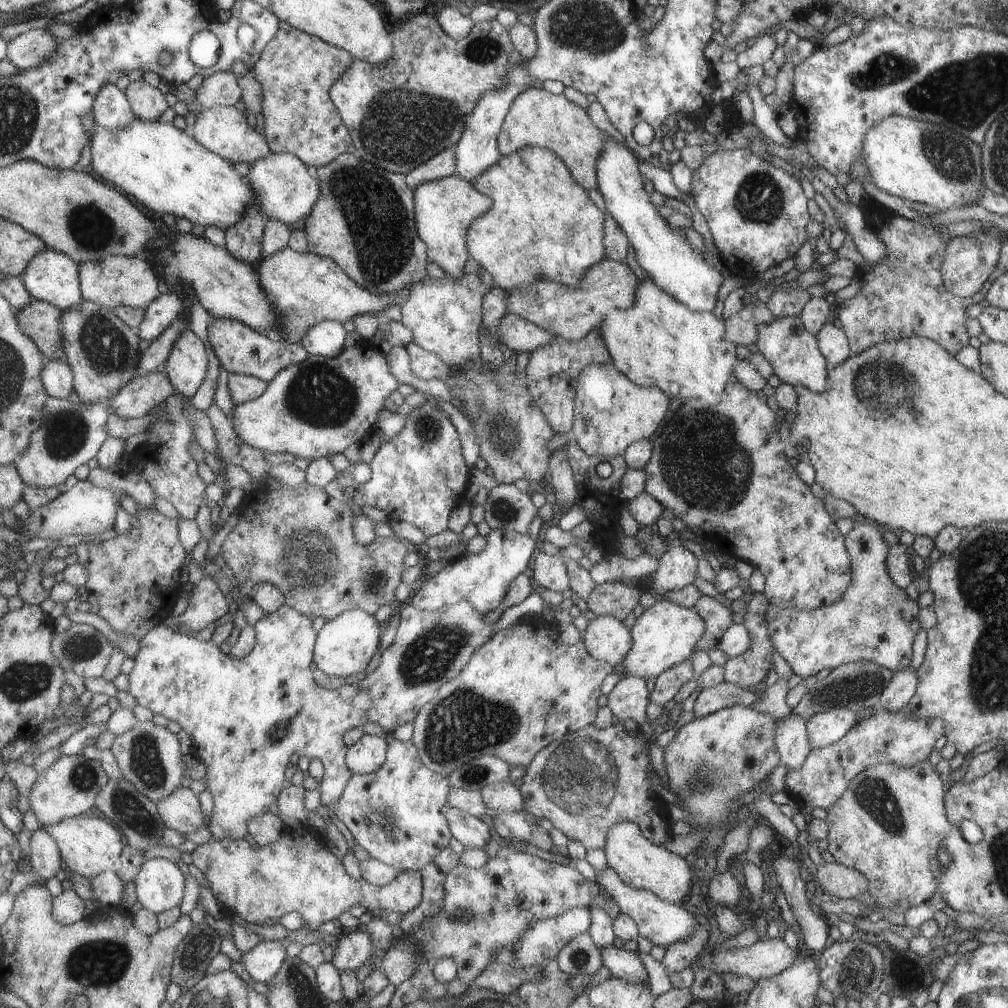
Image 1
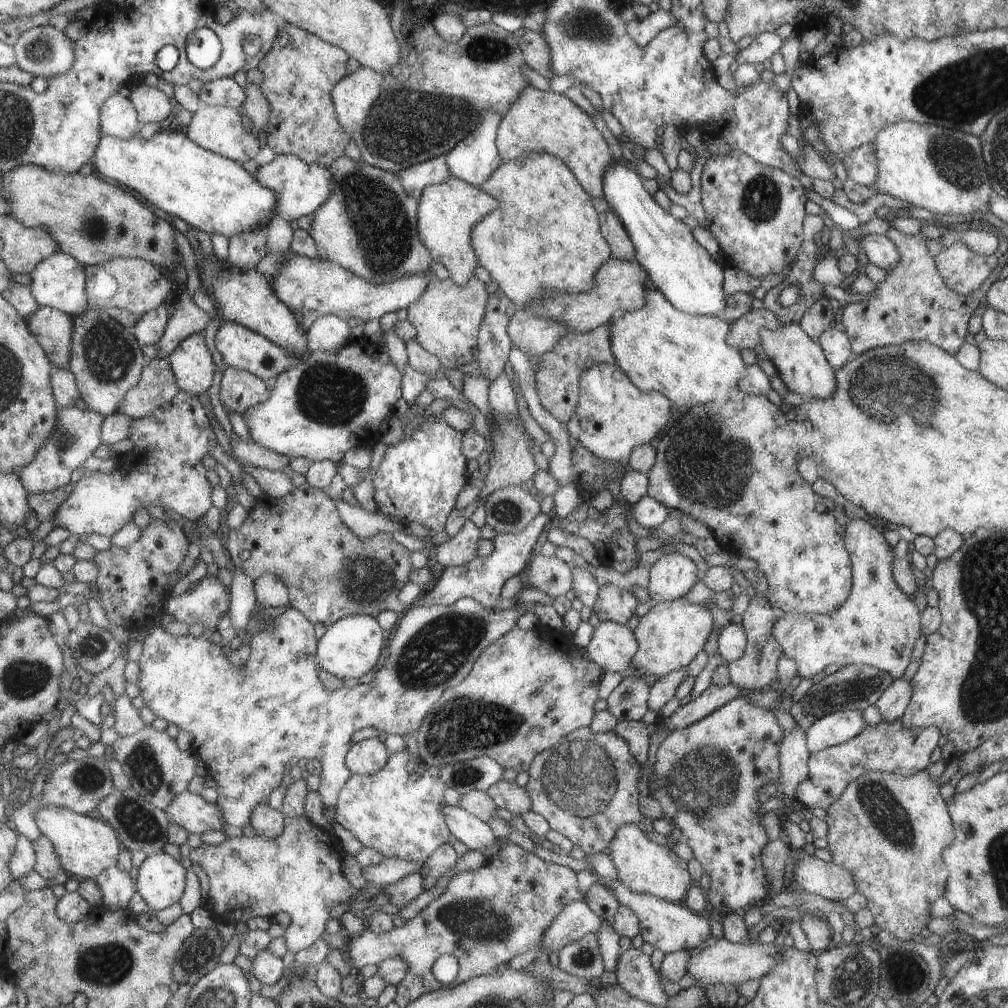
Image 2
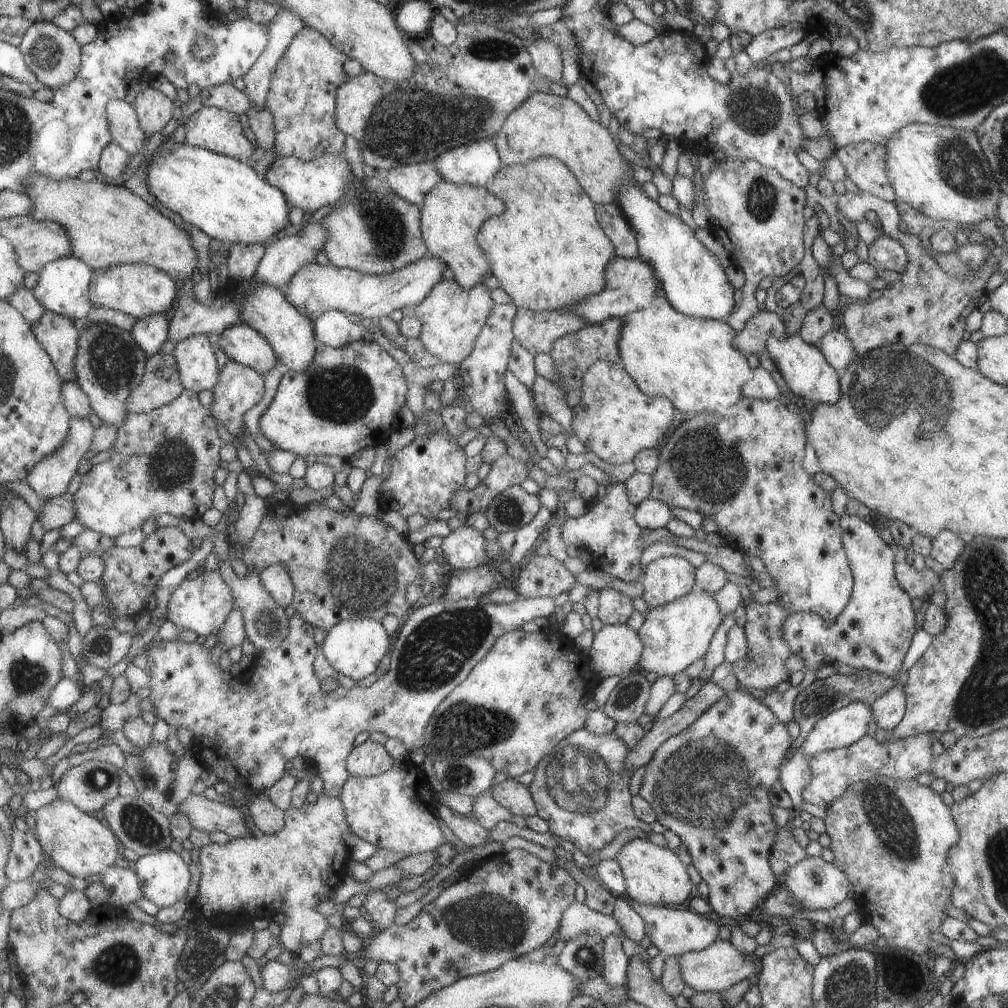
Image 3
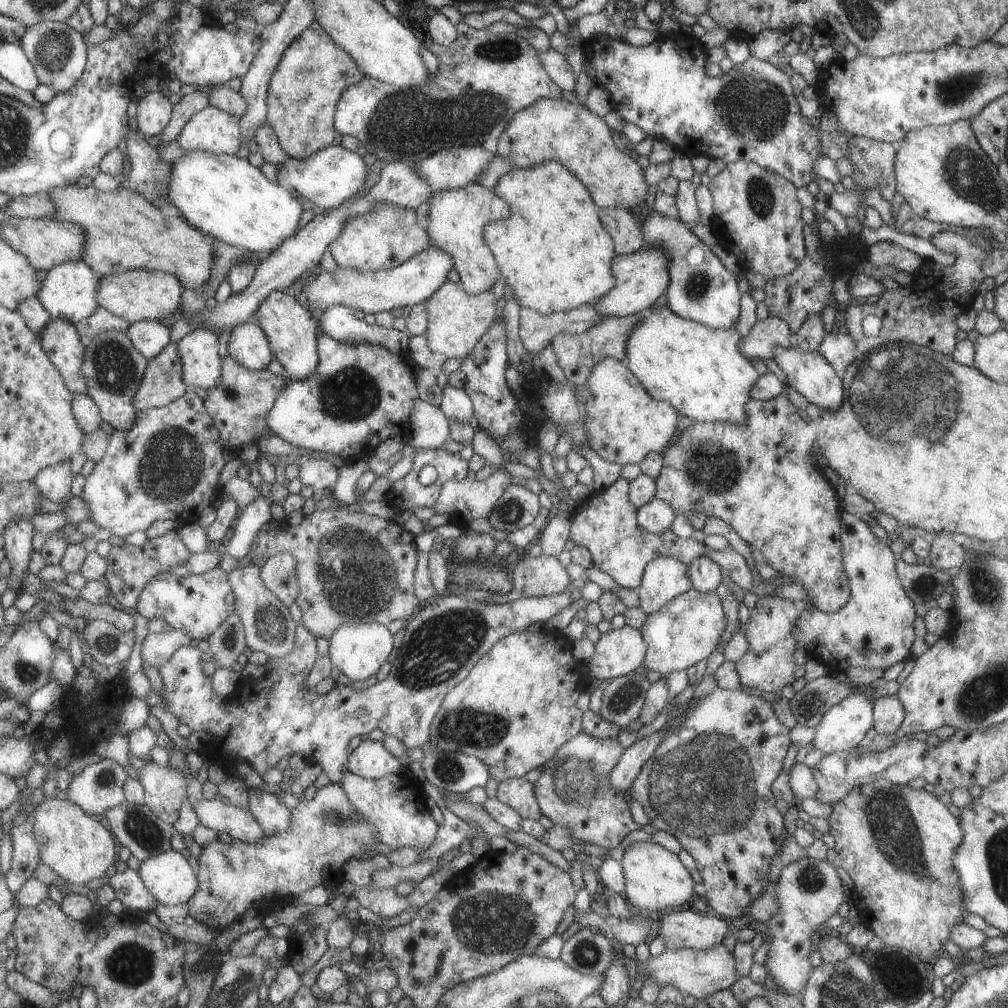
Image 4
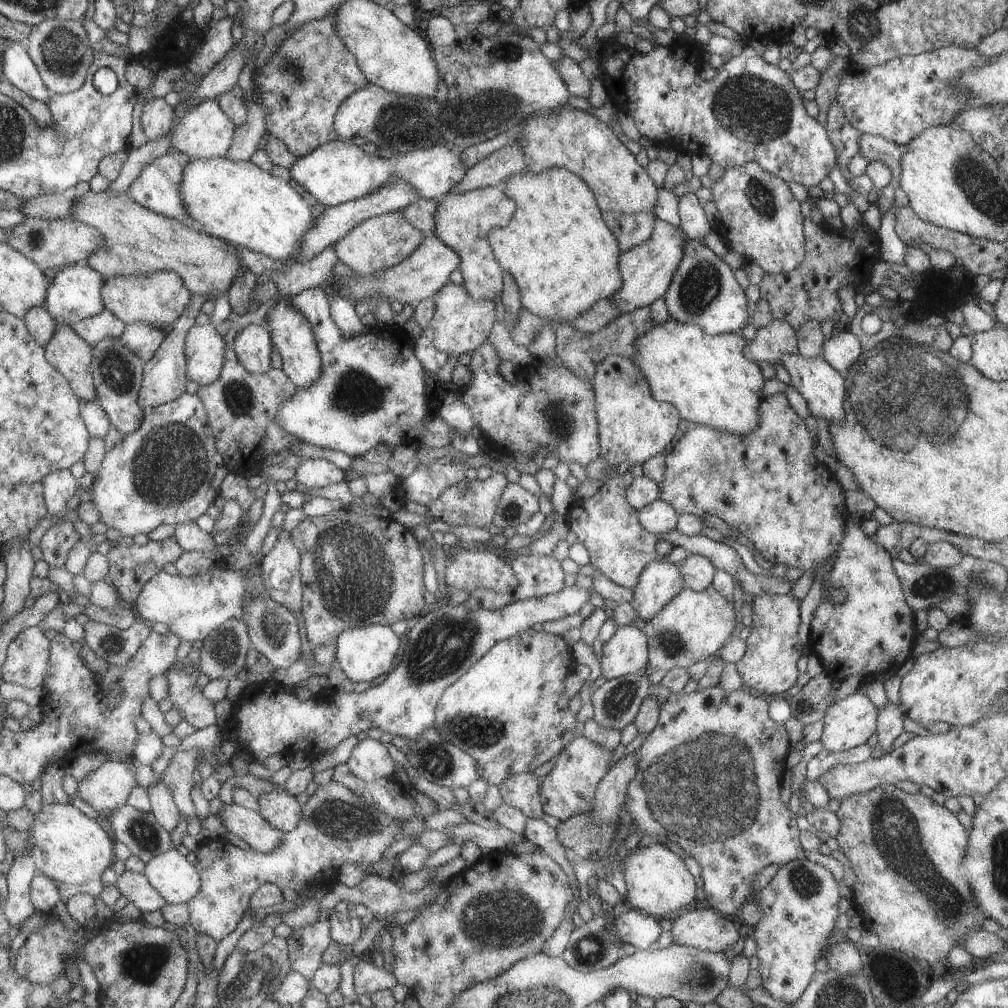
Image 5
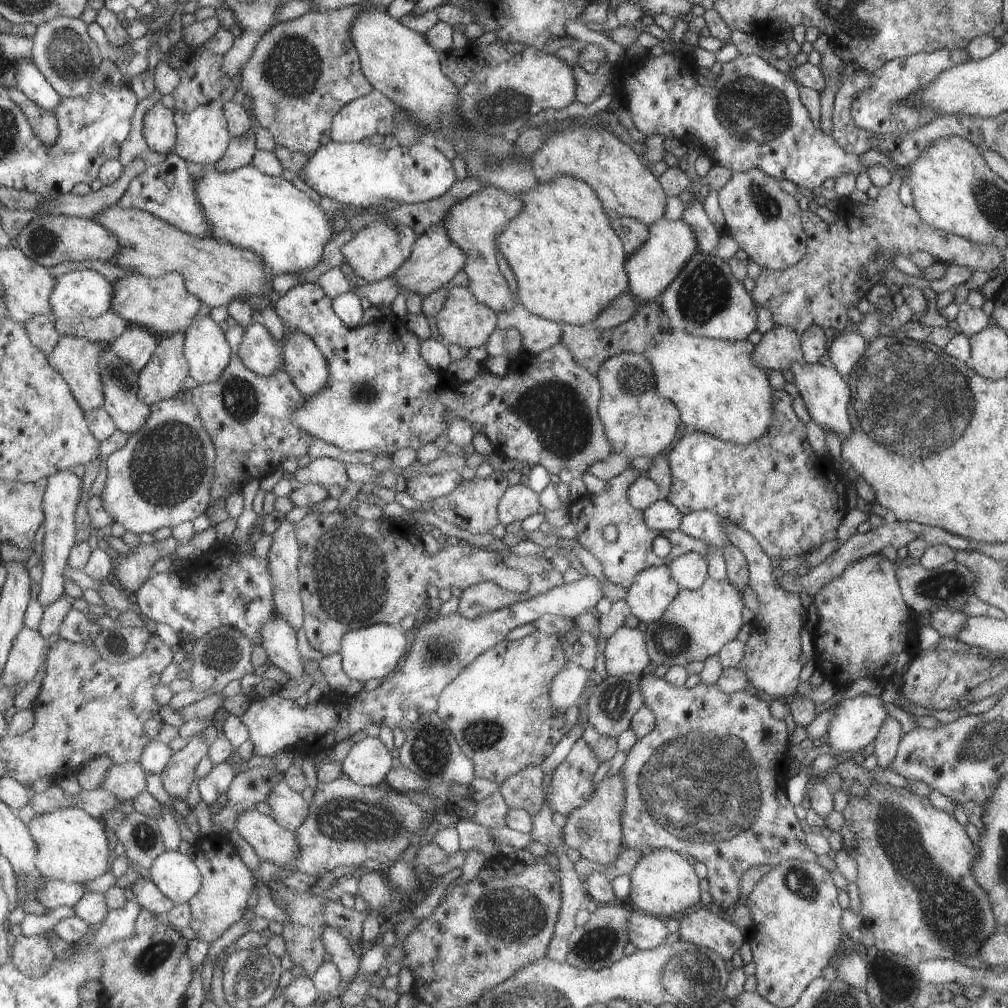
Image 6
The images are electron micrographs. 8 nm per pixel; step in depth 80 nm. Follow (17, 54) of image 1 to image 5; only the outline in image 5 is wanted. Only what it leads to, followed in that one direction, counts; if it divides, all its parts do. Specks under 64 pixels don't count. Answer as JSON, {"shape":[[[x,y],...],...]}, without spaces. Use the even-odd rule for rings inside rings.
{"shape":[[[47,19],[32,28],[26,45],[33,62],[40,70],[45,84],[53,94],[67,94],[76,90],[86,81],[94,54],[87,30],[79,21],[69,19]]]}

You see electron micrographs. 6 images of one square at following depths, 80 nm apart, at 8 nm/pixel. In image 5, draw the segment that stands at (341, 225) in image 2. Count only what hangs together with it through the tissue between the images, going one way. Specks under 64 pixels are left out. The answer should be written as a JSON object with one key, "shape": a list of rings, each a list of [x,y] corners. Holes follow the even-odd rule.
{"shape":[[[394,210],[358,222],[345,236],[337,239],[332,247],[339,262],[348,266],[353,274],[363,276],[393,267],[409,258],[420,246],[423,236],[425,234],[404,219],[400,210]]]}

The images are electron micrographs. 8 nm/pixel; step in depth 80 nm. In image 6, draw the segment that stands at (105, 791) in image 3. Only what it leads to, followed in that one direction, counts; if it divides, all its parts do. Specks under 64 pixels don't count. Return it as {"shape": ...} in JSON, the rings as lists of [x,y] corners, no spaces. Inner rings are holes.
{"shape":[[[137,761],[115,765],[106,772],[102,786],[118,799],[130,802],[147,786],[147,772]]]}

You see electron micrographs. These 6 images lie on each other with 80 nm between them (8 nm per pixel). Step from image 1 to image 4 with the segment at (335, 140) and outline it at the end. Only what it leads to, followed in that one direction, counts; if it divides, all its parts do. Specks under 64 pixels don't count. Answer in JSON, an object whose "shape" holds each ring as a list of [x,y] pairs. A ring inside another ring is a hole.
{"shape":[[[317,21],[296,36],[284,50],[277,66],[271,73],[266,96],[266,121],[274,130],[281,150],[291,158],[306,159],[315,151],[331,145],[339,145],[341,134],[334,127],[334,112],[343,91],[358,83],[363,74],[358,71],[356,62],[343,49],[340,49]]]}

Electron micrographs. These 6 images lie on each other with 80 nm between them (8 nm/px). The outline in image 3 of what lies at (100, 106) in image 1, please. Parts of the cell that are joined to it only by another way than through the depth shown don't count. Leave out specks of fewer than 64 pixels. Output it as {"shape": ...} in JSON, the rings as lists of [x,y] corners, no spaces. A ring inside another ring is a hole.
{"shape":[[[115,99],[107,107],[107,114],[114,140],[132,155],[141,152],[146,134],[143,134],[134,103]]]}

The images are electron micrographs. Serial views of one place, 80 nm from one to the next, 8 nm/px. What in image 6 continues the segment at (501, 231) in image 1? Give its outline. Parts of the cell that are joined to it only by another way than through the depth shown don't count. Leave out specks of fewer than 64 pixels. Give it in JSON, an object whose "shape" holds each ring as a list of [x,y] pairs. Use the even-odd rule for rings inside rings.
{"shape":[[[567,174],[547,182],[538,181],[537,187],[515,196],[522,202],[522,210],[510,220],[495,242],[498,242],[499,252],[514,274],[518,302],[535,316],[559,324],[587,325],[629,286],[625,272],[627,255],[622,242],[609,226],[599,196],[586,182]]]}

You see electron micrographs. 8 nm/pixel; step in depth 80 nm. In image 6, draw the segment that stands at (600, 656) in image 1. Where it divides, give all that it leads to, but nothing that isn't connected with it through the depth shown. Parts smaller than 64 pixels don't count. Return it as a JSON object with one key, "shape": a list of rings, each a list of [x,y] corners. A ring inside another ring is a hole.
{"shape":[[[618,627],[606,640],[602,654],[608,676],[641,676],[641,670],[649,662],[645,633],[637,627]]]}

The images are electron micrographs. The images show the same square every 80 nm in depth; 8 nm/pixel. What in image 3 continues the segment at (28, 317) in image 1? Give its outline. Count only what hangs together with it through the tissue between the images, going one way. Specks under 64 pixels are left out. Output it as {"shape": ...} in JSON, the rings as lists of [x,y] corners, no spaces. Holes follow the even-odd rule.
{"shape":[[[45,311],[41,318],[33,323],[34,333],[50,353],[65,381],[77,381],[75,359],[79,350],[81,329],[76,322],[53,311]]]}

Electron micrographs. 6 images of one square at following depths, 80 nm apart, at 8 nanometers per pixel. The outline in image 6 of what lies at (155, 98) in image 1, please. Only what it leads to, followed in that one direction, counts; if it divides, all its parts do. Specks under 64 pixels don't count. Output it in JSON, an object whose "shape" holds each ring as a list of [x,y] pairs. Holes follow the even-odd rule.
{"shape":[[[161,102],[154,104],[144,115],[143,136],[149,147],[156,152],[175,152],[178,142],[178,124],[174,109],[165,108]]]}

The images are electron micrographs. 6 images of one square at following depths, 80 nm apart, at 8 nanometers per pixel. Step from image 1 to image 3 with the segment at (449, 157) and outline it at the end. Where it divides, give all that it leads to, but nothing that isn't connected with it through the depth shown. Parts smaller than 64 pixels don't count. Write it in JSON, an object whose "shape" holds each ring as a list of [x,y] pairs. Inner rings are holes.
{"shape":[[[433,161],[396,166],[385,172],[385,178],[396,195],[419,207],[424,194],[442,180]]]}

